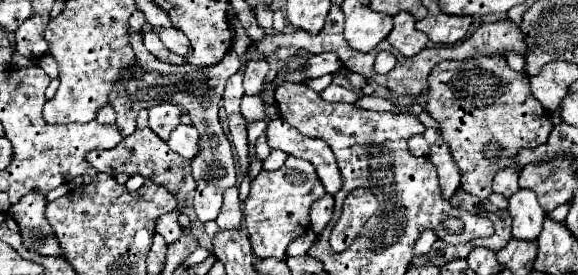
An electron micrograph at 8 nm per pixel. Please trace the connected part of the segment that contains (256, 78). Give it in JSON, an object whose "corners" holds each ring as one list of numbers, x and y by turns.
{"corners":[[263,57,255,59,255,61,253,59,247,61,247,65,245,65,245,79,243,79,245,95,257,95,263,89,267,71,269,71,269,65,267,65,267,61]]}

